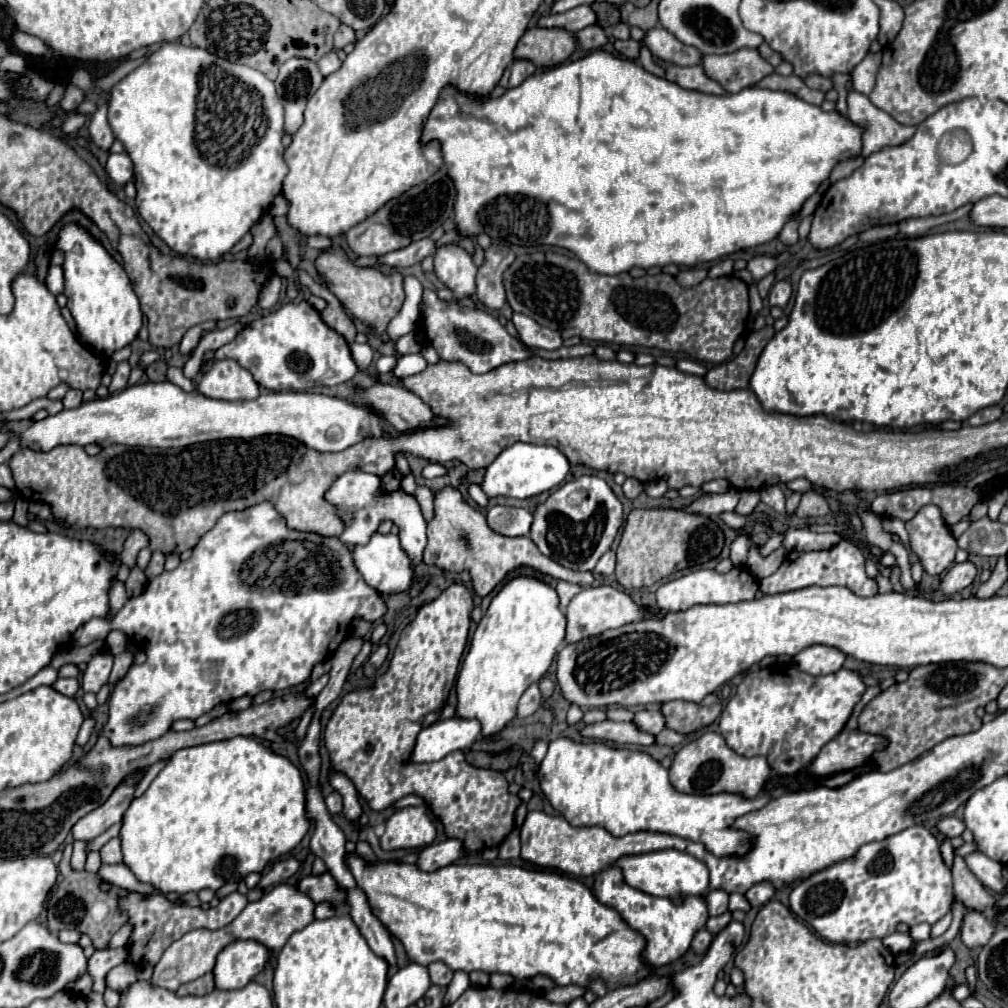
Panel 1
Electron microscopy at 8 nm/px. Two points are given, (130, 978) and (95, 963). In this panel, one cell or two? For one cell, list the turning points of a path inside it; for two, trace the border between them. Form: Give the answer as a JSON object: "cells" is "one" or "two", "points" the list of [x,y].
{"cells":"two","points":[[107,987],[106,977],[108,976],[108,973],[112,969],[114,969],[114,967],[117,967],[118,965],[121,965],[122,963],[126,962]]}

